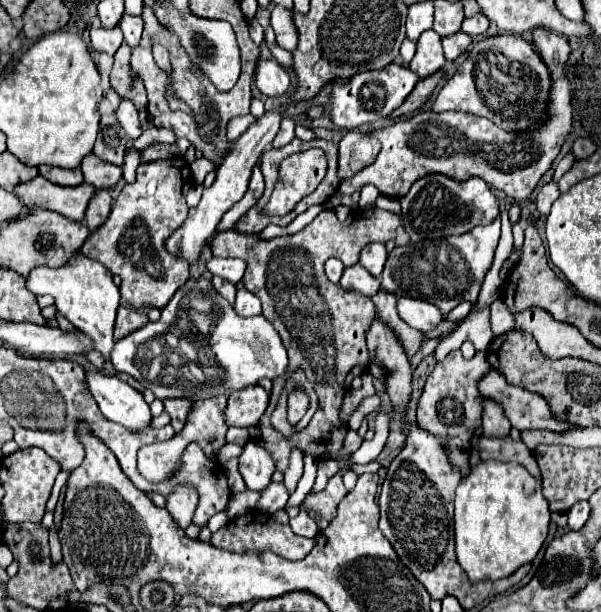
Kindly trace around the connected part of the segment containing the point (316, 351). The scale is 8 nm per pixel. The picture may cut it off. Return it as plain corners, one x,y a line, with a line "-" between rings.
359,208
359,212
351,212
351,216
345,222
337,220
335,210
323,210
311,224
307,224
297,234
263,240
259,234
239,232
233,226
229,230
219,232
211,242
213,256
241,258
247,262
243,284
249,292
253,292
261,300
263,316
267,316
267,320
279,332
289,352
288,374
303,370
319,398
319,408
313,414
307,428
291,436
283,436
269,422
285,384
285,378
276,378
273,380
273,392
267,410
260,421
249,428
251,440
261,444
273,456
279,472
287,470
293,448
299,448
303,454
309,454
317,460
333,458
335,462
341,464
341,470
333,478
329,478
325,490
321,492
311,490
301,504
307,512
313,512
329,522
337,516
337,506
347,496
341,476
347,470
351,470
351,456
339,456
347,434
347,426
341,422
339,410
343,404
343,396
351,388
351,380
367,370
369,360
367,360
365,334
373,322
375,306
371,298
359,292
345,292
341,286
329,282
323,272
323,264
331,256
343,260
343,264
355,264
359,260
361,248
367,246
369,242
395,240
397,226
399,216
381,208
367,208
367,210

